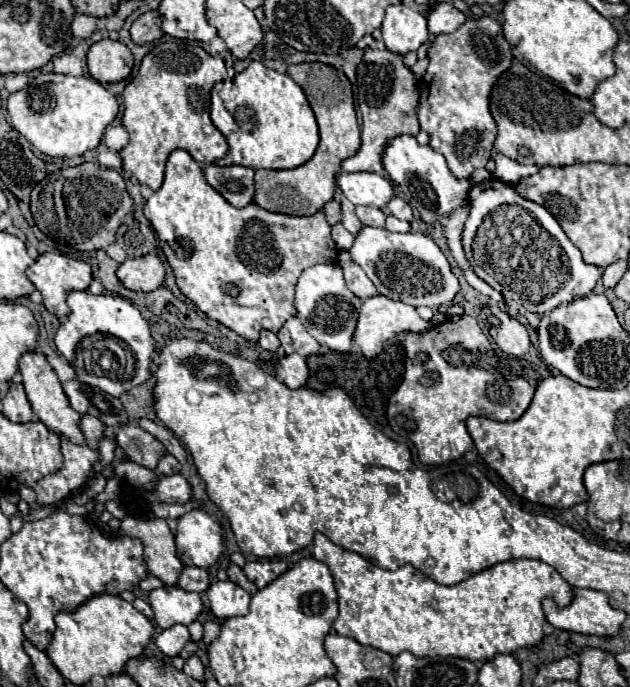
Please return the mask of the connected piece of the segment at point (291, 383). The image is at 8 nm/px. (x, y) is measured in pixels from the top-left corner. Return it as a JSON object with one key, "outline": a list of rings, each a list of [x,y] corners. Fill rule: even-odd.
{"outline":[[[300,354],[284,356],[276,366],[276,376],[282,380],[288,388],[302,388],[308,380],[308,366],[306,358]]]}

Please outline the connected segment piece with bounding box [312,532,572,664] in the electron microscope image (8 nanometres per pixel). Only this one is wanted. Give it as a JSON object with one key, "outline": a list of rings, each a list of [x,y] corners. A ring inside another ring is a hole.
{"outline":[[[320,532],[314,536],[312,554],[330,568],[336,584],[340,614],[334,620],[334,630],[340,636],[350,636],[356,642],[388,652],[390,656],[398,656],[400,652],[408,650],[414,656],[456,656],[484,664],[498,652],[512,654],[518,648],[530,648],[542,642],[542,628],[546,622],[540,604],[542,598],[550,596],[558,602],[558,606],[568,606],[572,600],[572,586],[552,566],[540,560],[506,560],[476,572],[454,586],[440,586],[410,564],[400,566],[394,572],[382,570],[360,554],[336,546]]]}

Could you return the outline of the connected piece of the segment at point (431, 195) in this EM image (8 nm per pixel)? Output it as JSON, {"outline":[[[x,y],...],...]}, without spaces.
{"outline":[[[400,136],[388,142],[384,150],[384,170],[394,182],[398,182],[406,202],[426,224],[436,224],[442,218],[450,218],[458,206],[466,204],[468,190],[472,186],[468,180],[456,178],[450,172],[442,154],[434,152],[430,146],[420,146],[414,136]]]}

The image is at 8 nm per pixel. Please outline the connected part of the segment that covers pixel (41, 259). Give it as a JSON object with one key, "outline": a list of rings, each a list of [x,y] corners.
{"outline":[[[56,252],[40,254],[34,264],[28,266],[26,276],[42,294],[46,310],[60,320],[68,316],[66,296],[72,290],[86,290],[92,282],[92,270],[86,262]]]}

